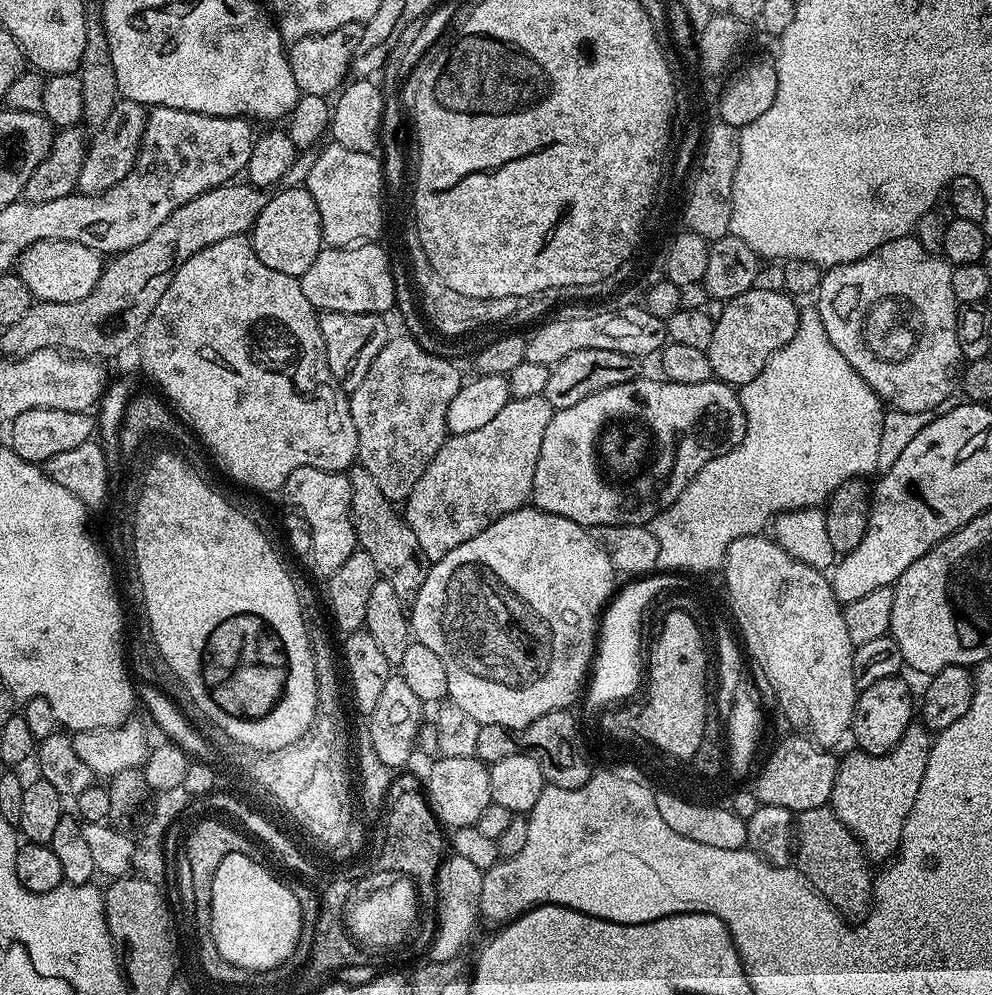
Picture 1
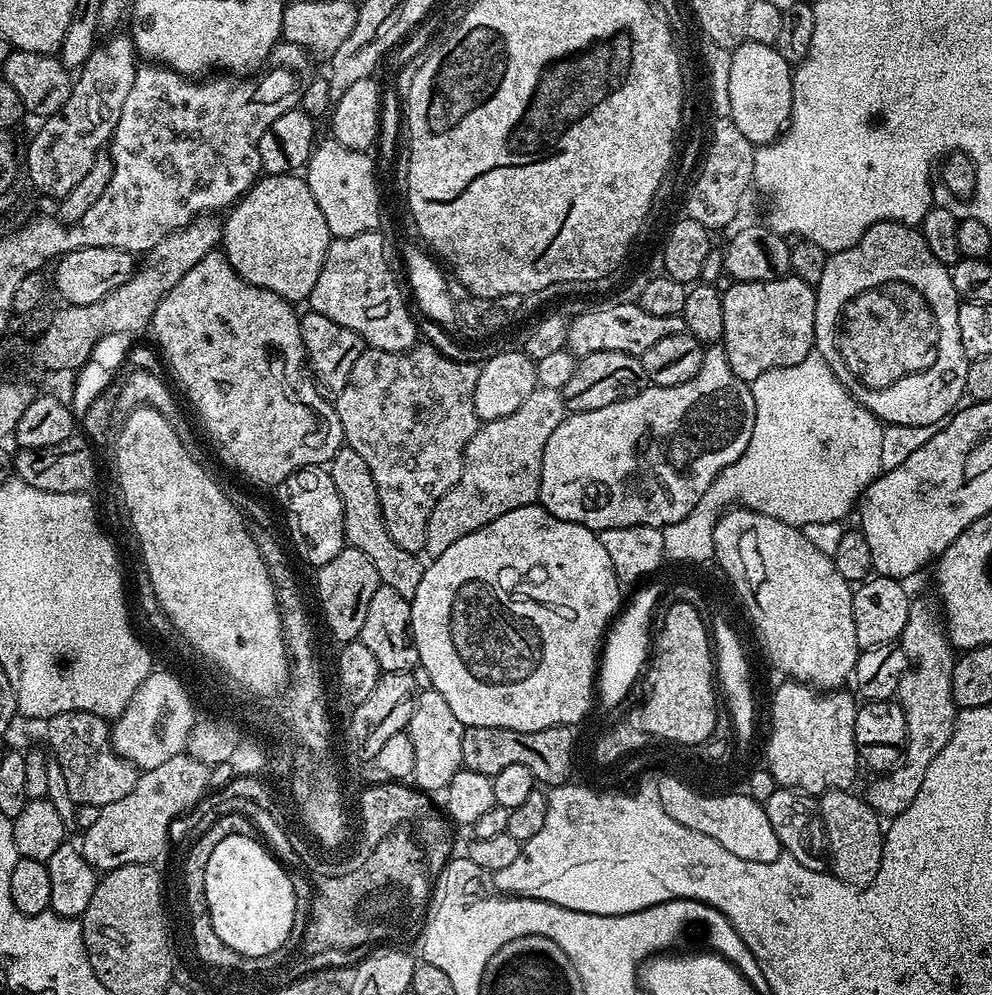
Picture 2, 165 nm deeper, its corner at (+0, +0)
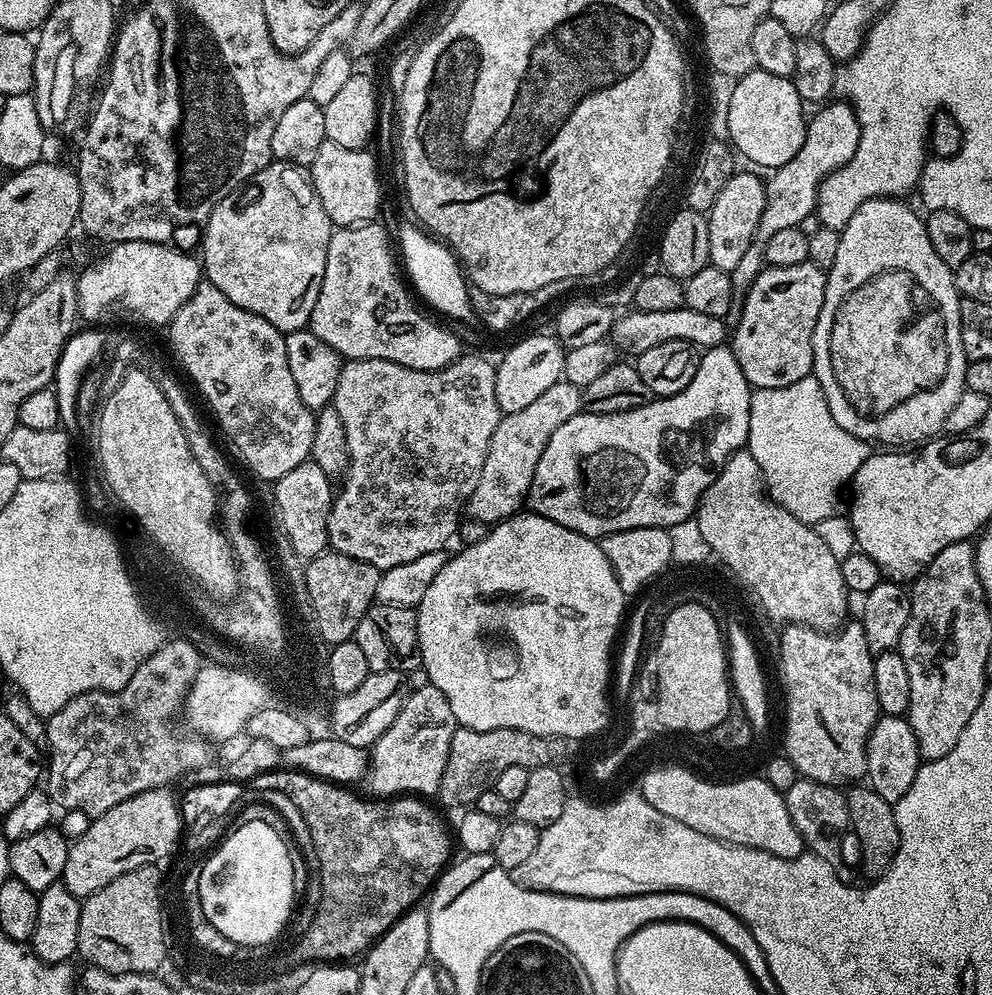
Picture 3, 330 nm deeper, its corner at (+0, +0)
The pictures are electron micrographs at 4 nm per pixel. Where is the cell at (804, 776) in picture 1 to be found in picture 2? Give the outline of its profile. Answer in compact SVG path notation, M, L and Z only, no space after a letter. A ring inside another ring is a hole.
M791 678L783 682L772 696L768 772L774 774L779 787L794 788L813 798L832 788L851 789L858 769L858 745L854 738L857 697L851 691L844 692L848 690L817 690Z

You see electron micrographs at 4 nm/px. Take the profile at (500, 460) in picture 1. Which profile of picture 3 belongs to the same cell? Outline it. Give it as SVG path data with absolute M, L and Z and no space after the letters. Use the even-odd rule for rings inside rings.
M561 378L550 386L550 390L545 390L539 398L530 402L530 406L503 413L482 466L482 478L478 478L478 486L474 486L474 494L470 494L468 499L467 515L469 512L478 523L491 526L501 524L521 511L534 482L538 458L542 458L542 450L546 450L546 442L550 442L550 434L554 434L562 422L570 422L570 418L577 416L583 408L582 389Z

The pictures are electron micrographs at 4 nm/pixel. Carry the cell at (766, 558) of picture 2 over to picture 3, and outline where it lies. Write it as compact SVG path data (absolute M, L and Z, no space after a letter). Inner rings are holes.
M746 450L735 452L704 491L700 506L694 513L694 523L698 530L702 530L702 538L708 536L708 540L712 540L712 548L720 552L720 557L728 560L728 565L750 586L750 590L759 595L769 614L782 618L785 626L805 624L821 630L835 630L849 619L850 593L842 582L841 557L832 553L831 546L816 533L819 531L813 525L802 523L772 500L764 487L758 462L754 462Z

